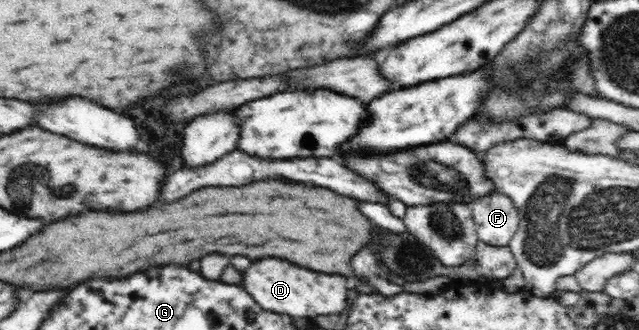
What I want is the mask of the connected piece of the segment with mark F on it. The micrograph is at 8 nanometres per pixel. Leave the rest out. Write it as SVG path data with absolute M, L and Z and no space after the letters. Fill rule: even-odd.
M492 192L469 203L479 241L506 247L518 229L520 214L515 203L499 192Z

